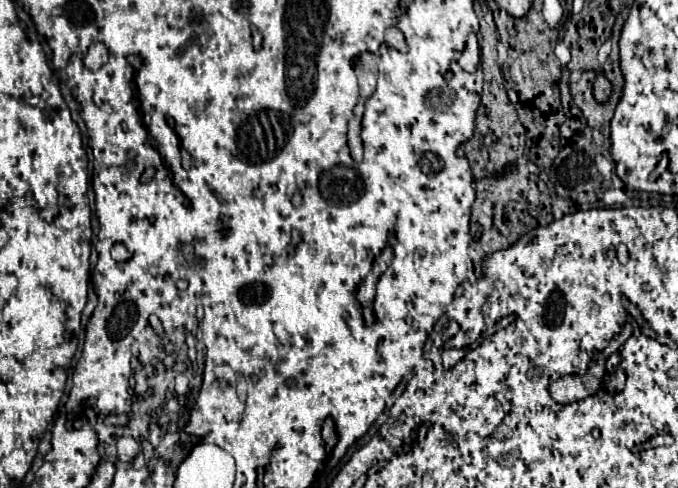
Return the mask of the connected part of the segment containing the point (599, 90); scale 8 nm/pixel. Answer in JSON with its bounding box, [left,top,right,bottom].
[594,73,612,103]

